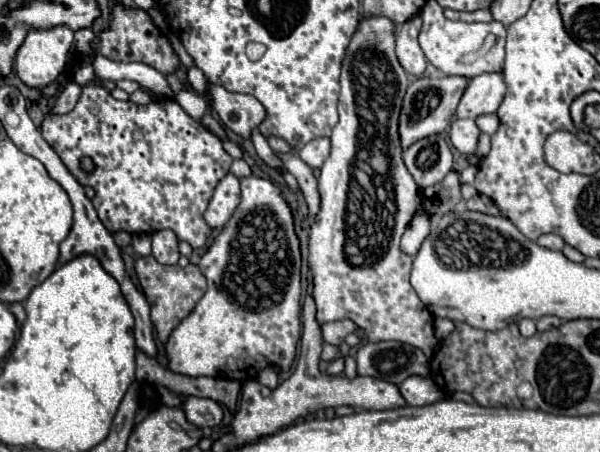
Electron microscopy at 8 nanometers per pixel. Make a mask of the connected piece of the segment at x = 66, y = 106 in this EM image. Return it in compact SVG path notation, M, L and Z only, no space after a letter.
M71 80L65 84L65 88L59 92L57 100L55 100L55 106L51 108L51 114L67 114L75 108L77 100L79 100L79 94L81 94L81 88Z

